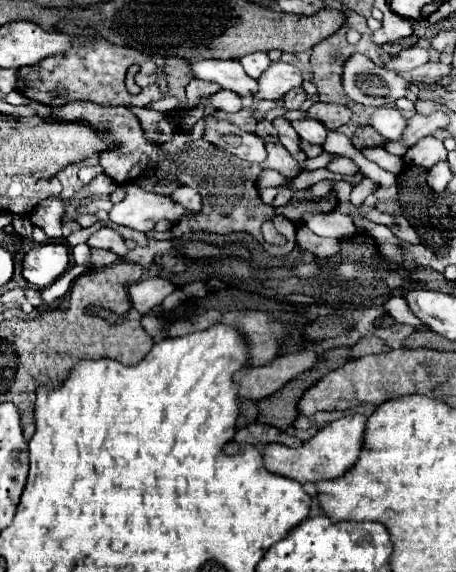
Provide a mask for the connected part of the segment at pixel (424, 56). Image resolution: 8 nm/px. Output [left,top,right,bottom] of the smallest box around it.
[386,46,432,72]

